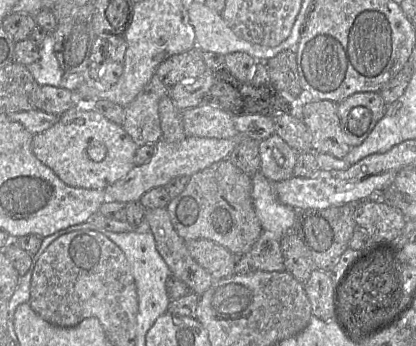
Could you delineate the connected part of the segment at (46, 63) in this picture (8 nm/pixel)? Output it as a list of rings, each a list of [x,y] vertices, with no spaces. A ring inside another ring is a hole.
[[[48,33],[41,45],[39,59],[28,65],[27,68],[40,86],[60,87],[65,72],[54,54],[52,33]]]

